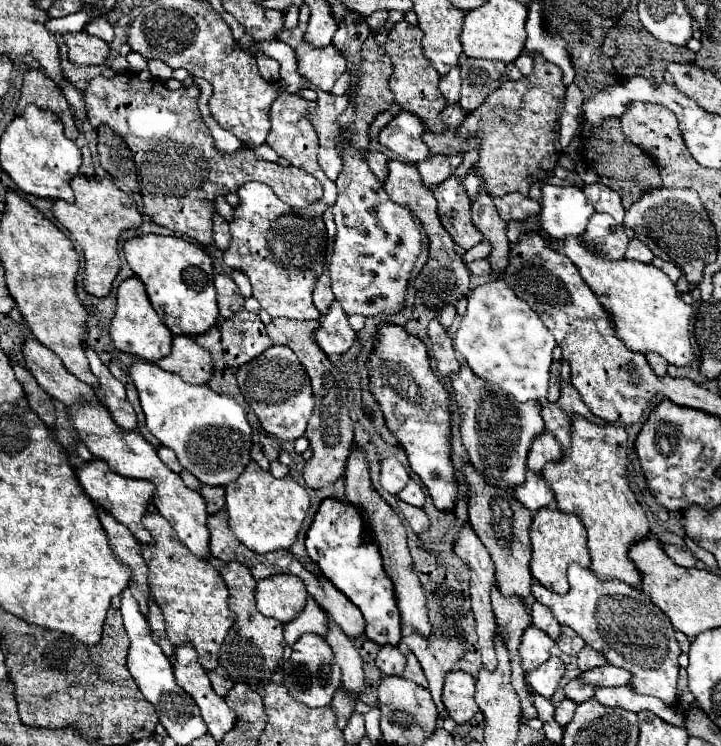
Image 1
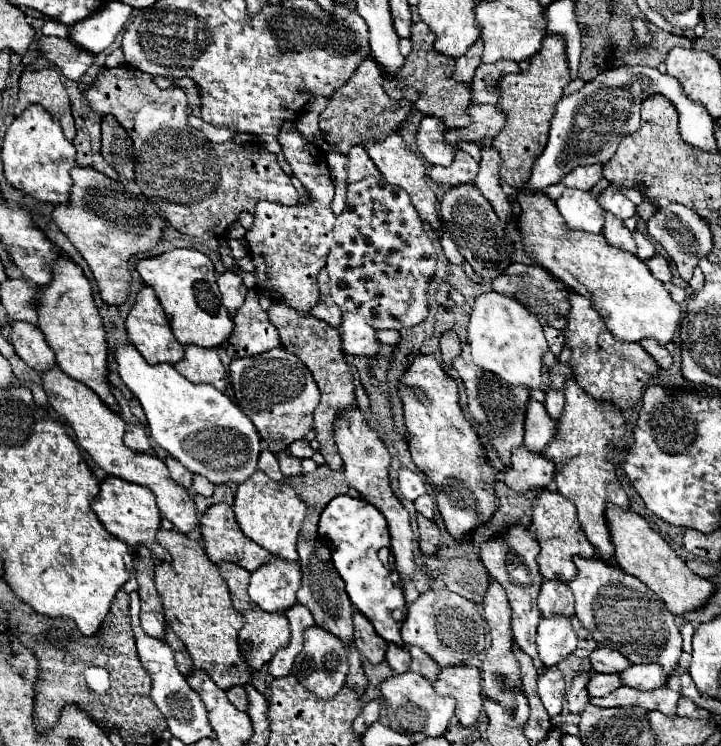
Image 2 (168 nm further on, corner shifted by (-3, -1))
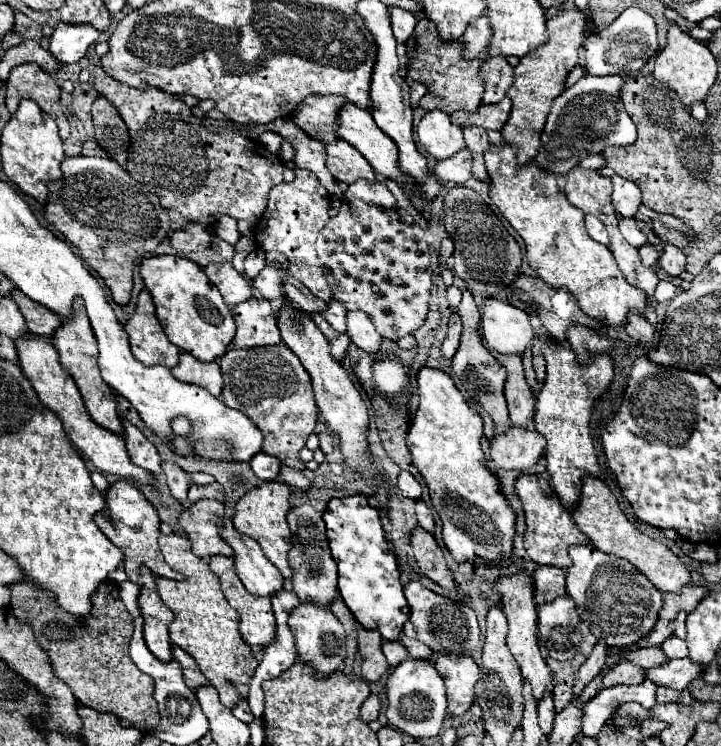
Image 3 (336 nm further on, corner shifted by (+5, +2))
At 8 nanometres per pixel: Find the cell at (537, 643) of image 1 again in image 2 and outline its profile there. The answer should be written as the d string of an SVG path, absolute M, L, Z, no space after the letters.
M542 617L536 633L538 655L546 667L558 665L576 649L576 631L570 617Z

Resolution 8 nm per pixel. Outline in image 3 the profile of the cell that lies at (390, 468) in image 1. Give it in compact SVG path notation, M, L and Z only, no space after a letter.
M400 472L398 476L398 490L402 492L404 498L412 498L412 500L418 500L420 498L420 492L422 492L422 486L420 482L410 474L410 472Z

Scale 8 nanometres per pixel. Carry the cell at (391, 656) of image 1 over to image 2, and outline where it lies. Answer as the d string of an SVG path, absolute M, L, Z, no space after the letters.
M390 643L388 651L386 651L386 663L392 667L394 673L406 673L410 669L410 653L408 653L408 649Z

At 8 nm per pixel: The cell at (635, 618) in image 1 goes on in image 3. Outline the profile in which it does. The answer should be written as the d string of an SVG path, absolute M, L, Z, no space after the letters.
M570 546L572 568L566 574L568 596L576 602L580 620L588 622L590 632L606 642L610 648L626 648L638 644L658 622L658 612L662 608L662 594L646 582L646 578L622 558L604 554L594 546Z

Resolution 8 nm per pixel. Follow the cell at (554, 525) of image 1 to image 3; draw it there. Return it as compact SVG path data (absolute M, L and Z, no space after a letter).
M518 476L516 480L516 494L522 502L526 514L526 532L524 532L524 548L528 556L542 566L556 566L556 568L570 568L568 548L572 544L588 544L588 536L582 534L574 522L574 518L562 508L554 488L544 476Z

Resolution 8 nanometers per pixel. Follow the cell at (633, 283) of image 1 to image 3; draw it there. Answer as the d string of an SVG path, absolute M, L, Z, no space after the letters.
M502 144L490 146L486 152L486 170L490 174L490 196L502 216L514 226L526 244L526 260L532 270L546 284L554 288L566 288L580 304L582 312L590 318L604 322L608 328L622 328L628 322L628 314L646 314L650 300L626 282L608 246L594 242L584 228L584 212L572 206L564 192L556 184L556 176L548 174L528 162L518 166L516 148Z

